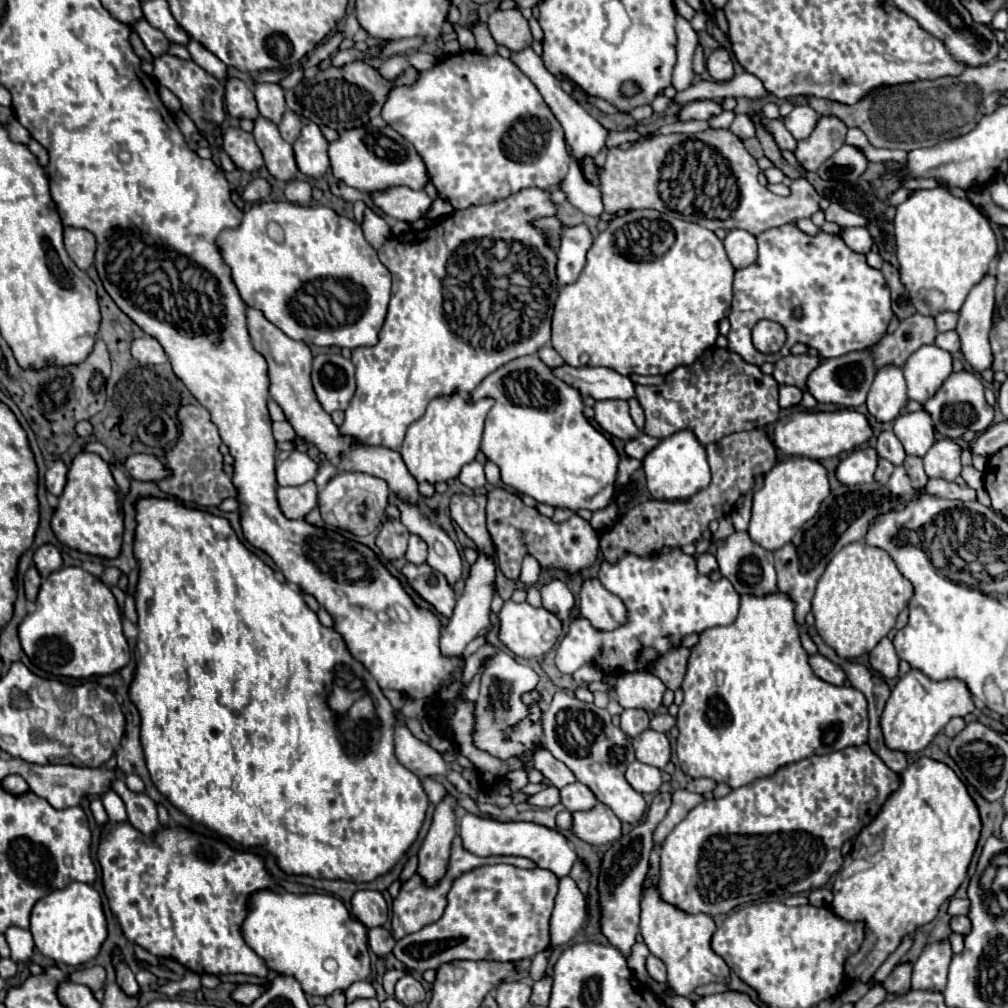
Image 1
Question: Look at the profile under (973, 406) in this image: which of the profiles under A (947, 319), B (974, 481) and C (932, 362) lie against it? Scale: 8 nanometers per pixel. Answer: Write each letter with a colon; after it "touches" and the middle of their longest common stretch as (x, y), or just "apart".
A: apart
B: apart
C: touches (937, 388)

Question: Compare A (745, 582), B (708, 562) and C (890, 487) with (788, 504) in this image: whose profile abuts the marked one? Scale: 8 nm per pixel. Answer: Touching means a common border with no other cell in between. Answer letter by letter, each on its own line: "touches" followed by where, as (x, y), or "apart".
A: touches (757, 542)
B: apart
C: touches (808, 523)

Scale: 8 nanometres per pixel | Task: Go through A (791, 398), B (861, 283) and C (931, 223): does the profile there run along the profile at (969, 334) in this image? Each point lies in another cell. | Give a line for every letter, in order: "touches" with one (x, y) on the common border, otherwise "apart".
A: apart
B: apart
C: touches (971, 288)

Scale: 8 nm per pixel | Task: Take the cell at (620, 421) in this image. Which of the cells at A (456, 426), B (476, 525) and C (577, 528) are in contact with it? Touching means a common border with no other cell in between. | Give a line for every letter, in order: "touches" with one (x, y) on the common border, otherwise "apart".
A: apart
B: apart
C: apart

